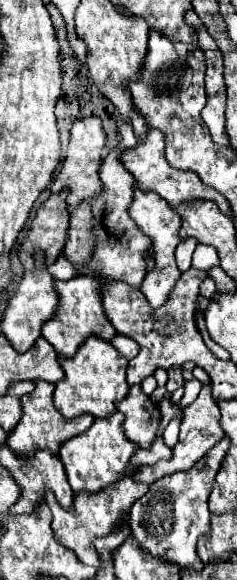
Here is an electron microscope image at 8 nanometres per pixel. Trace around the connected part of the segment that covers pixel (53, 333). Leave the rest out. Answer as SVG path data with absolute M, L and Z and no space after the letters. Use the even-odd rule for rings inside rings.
M75 277L69 281L55 281L55 291L59 295L59 307L53 313L53 317L43 325L43 337L55 347L59 355L75 355L79 345L91 335L101 335L109 341L117 333L103 311L103 301L99 295L101 281L97 277Z

